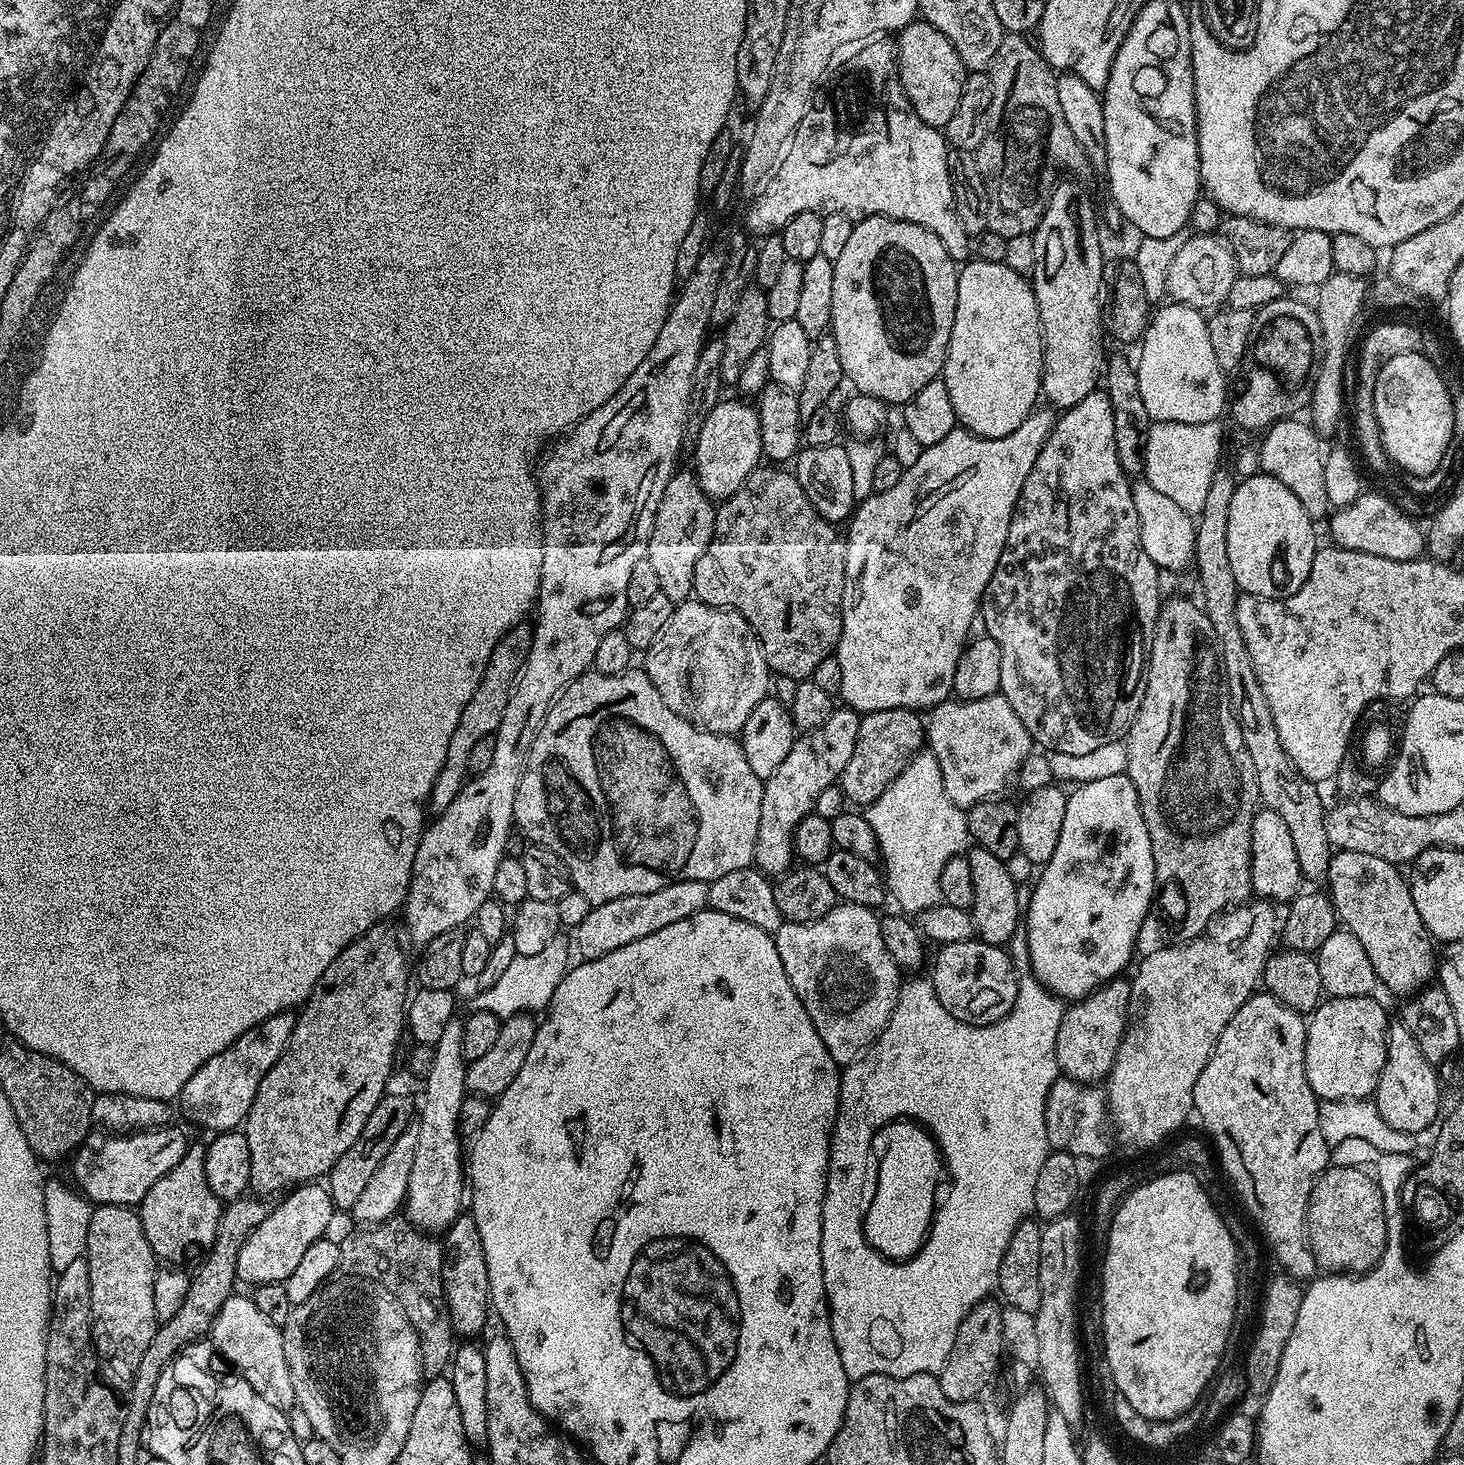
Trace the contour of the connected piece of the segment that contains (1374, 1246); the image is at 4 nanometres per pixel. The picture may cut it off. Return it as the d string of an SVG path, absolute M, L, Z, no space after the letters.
M1331 1165L1312 1188L1305 1225L1317 1267L1326 1274L1363 1274L1376 1267L1388 1245L1388 1219L1380 1184L1365 1169Z

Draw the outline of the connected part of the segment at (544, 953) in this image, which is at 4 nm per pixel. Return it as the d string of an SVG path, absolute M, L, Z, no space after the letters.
M561 934L555 936L549 944L547 944L539 954L530 954L529 956L516 956L513 962L507 967L507 971L503 972L502 978L498 980L498 984L492 989L486 989L479 997L479 1007L485 1012L492 1012L495 1016L507 1018L510 1016L518 1016L521 1014L536 1014L536 1011L547 1009L552 1003L552 995L554 990L558 990L558 982L562 982L562 978L567 974L570 967L570 959L568 960L568 948L570 952L570 940L567 935Z

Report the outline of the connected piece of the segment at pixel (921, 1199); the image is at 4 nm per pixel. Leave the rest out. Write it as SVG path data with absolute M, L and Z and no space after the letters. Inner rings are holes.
M901 1118L875 1132L872 1152L878 1170L874 1172L874 1187L864 1216L864 1236L885 1259L903 1262L921 1250L931 1229L936 1188L944 1168L939 1145L923 1125Z

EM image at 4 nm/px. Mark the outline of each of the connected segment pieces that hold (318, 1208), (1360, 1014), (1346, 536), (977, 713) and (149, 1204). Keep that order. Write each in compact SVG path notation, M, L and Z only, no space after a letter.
M320 1182L301 1184L289 1191L281 1199L280 1205L255 1228L246 1238L242 1246L242 1254L238 1254L236 1279L241 1285L278 1284L289 1276L301 1260L302 1254L314 1242L325 1239L328 1227L332 1224L334 1205L327 1187Z
M1375 995L1358 998L1325 999L1316 1005L1307 1021L1306 1034L1306 1078L1310 1082L1310 1090L1321 1101L1326 1100L1367 1100L1378 1086L1378 1078L1382 1074L1382 1066L1386 1062L1386 1046L1388 1045L1388 1025L1390 1017L1384 1013L1382 1005L1376 1001Z
M1365 491L1350 506L1331 513L1332 540L1338 548L1358 550L1391 560L1419 560L1426 552L1426 536L1419 526L1392 500L1376 492Z
M999 694L977 700L949 698L943 704L936 705L926 716L926 744L934 758L938 758L938 766L942 766L942 778L950 802L965 810L973 808L981 800L999 797L1003 793L1000 791L1017 779L1024 760L1034 752L1032 735L1026 726L1022 726L1022 718L1014 714L1014 706L1010 706L1010 702Z
M203 1143L189 1146L182 1162L178 1162L174 1170L162 1174L162 1178L146 1190L146 1198L138 1205L146 1242L150 1242L150 1250L157 1261L168 1266L188 1266L191 1260L199 1261L212 1249L218 1234L222 1202L214 1190L210 1190L210 1182L206 1182L204 1150Z

